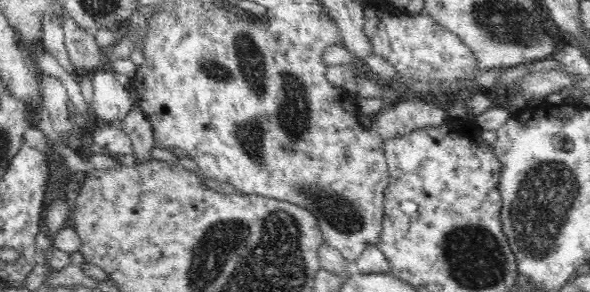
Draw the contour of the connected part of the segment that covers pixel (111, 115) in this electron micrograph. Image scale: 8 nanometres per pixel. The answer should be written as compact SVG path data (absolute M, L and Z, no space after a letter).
M110 64L94 69L90 80L93 83L92 107L101 123L117 124L124 121L134 105L137 105L135 92L130 92L114 76Z

